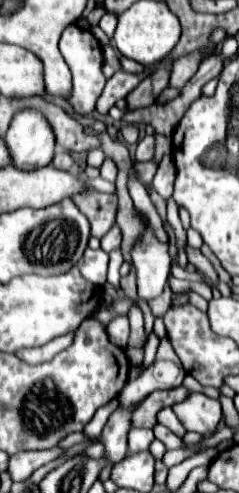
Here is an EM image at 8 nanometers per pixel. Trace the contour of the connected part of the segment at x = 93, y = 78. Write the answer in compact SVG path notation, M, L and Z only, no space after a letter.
M70 24L64 30L62 38L60 38L60 52L62 52L68 68L72 70L72 90L70 90L68 98L66 98L66 102L78 114L88 116L88 114L94 112L96 100L100 98L100 94L104 90L104 82L106 82L106 78L102 74L102 62L104 62L104 58L102 58L102 46L100 46L100 42L94 38L94 34L90 30L80 28L76 24Z

